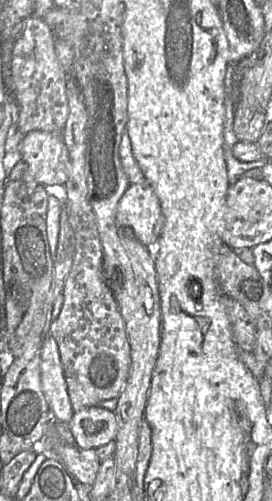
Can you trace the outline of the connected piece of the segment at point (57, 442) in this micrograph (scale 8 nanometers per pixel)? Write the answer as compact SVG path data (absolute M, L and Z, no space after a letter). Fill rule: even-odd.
M54 419L48 422L43 439L38 442L48 460L58 460L75 481L93 485L101 465L95 449L80 449L65 442L55 429Z

